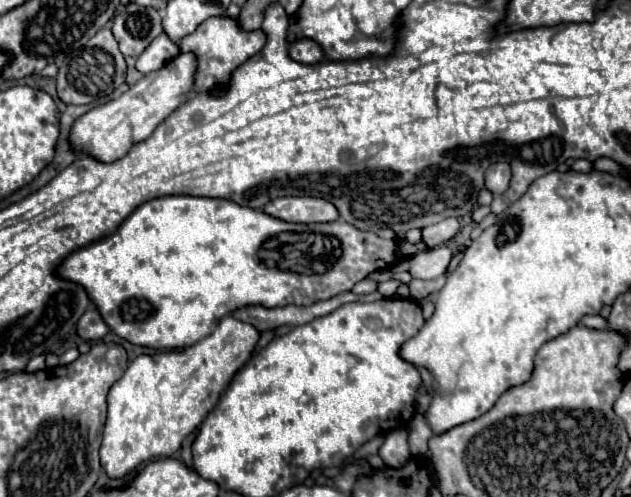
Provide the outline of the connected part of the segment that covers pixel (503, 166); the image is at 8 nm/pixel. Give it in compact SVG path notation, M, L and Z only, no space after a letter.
M493 163L485 171L485 187L493 195L505 193L507 187L509 187L509 181L511 181L511 169L509 169L507 163Z

